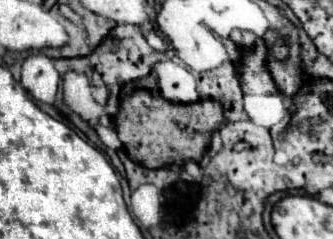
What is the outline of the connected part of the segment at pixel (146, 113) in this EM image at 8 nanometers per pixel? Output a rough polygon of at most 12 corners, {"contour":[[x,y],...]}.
{"contour":[[136,90],[114,118],[144,168],[200,162],[224,124],[216,100]]}

